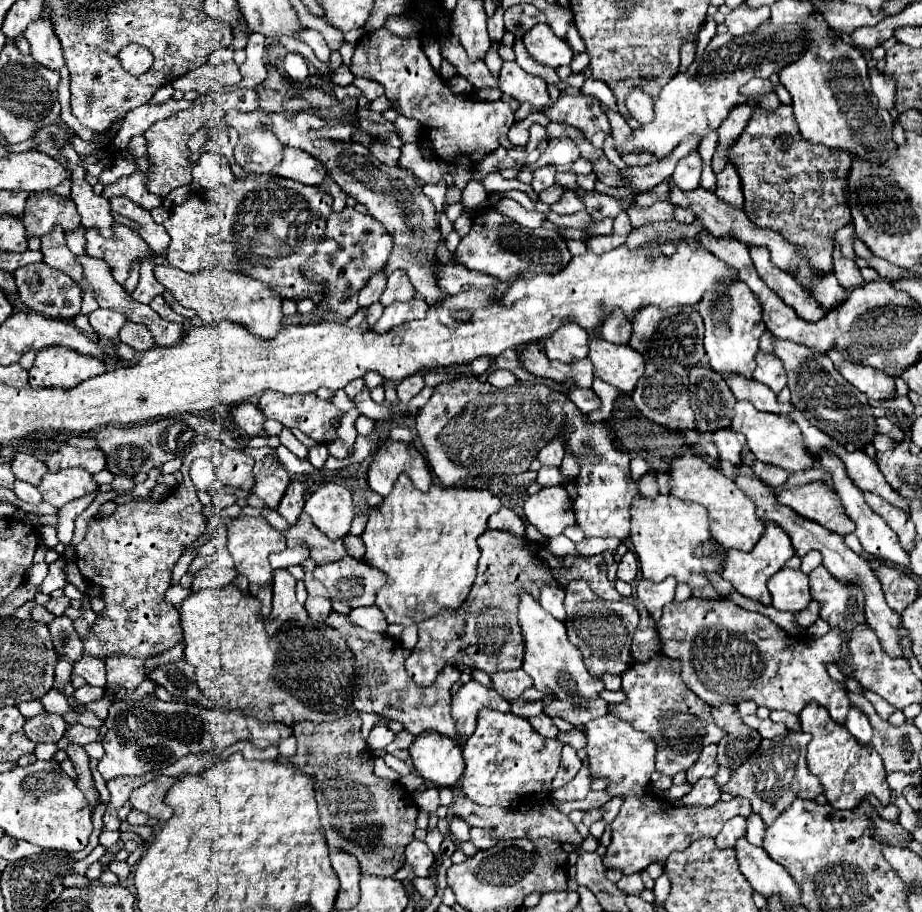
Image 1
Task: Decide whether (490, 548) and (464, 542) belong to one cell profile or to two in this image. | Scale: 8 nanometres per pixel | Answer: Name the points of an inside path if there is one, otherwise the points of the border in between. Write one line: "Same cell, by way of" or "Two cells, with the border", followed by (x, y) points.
Two cells, with the border (434, 616), (444, 610), (457, 610), (469, 596), (475, 582), (476, 570), (480, 559), (477, 539), (488, 529)

